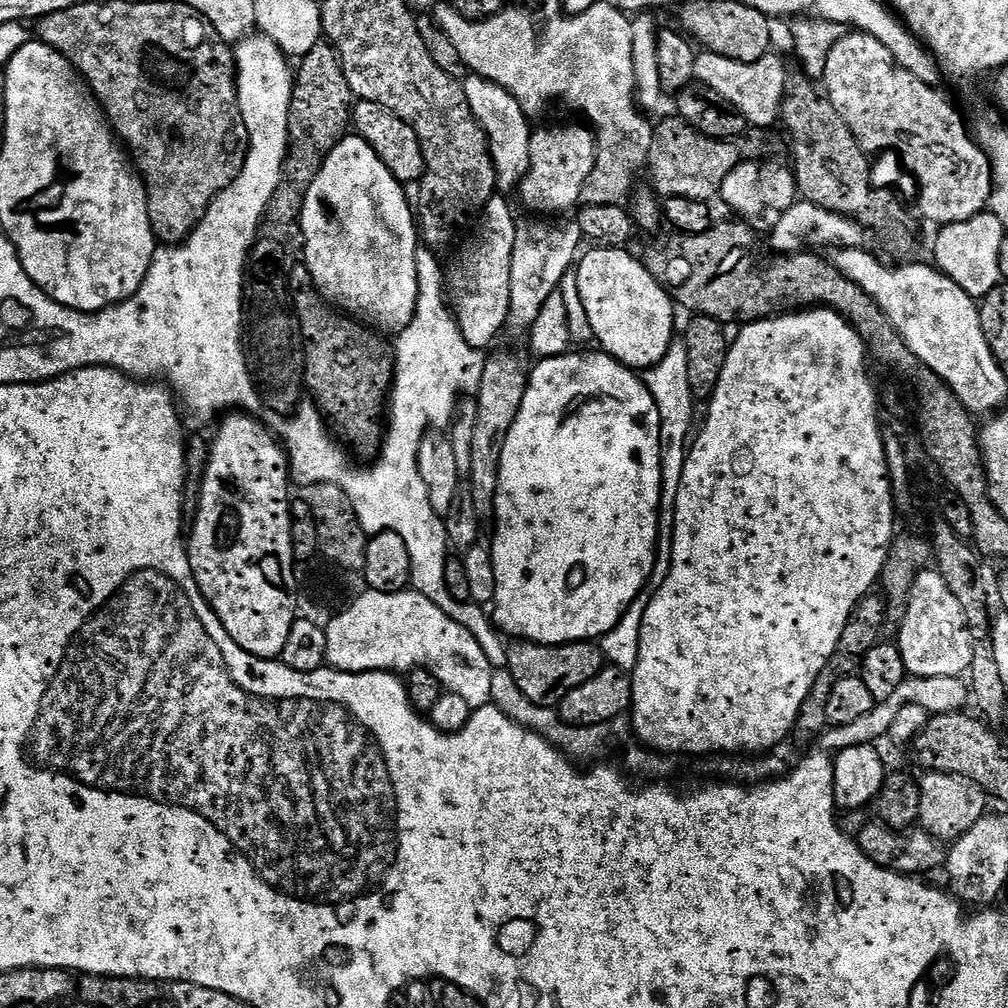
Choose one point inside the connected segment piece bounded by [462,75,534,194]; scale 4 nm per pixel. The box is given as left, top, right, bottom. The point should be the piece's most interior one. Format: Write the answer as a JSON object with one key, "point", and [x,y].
{"point":[503,119]}

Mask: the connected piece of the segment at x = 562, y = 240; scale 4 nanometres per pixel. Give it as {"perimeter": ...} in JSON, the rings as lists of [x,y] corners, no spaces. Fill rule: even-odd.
{"perimeter":[[[520,218],[516,221],[514,254],[510,262],[510,310],[507,327],[522,334],[529,331],[546,298],[559,289],[563,276],[573,267],[581,251],[580,244],[582,245],[580,227],[576,225],[575,219],[528,219],[532,220]]]}

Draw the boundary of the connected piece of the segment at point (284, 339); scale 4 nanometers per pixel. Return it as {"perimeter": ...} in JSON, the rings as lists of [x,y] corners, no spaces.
{"perimeter":[[[321,42],[314,46],[314,50],[310,50],[310,54],[306,54],[299,61],[298,67],[294,72],[294,83],[292,85],[292,97],[290,98],[290,110],[288,111],[288,153],[284,159],[284,165],[282,166],[282,174],[280,175],[280,181],[278,182],[278,190],[274,190],[274,198],[270,198],[268,203],[268,209],[264,212],[264,221],[260,223],[260,228],[256,232],[256,243],[253,244],[252,249],[248,252],[247,267],[250,271],[247,273],[244,281],[244,298],[246,301],[246,327],[242,332],[242,343],[244,346],[244,357],[248,360],[248,370],[252,374],[253,381],[258,389],[259,395],[273,408],[276,412],[284,412],[288,414],[293,411],[294,405],[301,399],[300,391],[305,391],[306,385],[304,383],[304,339],[302,338],[302,330],[299,326],[299,318],[296,316],[296,311],[293,308],[293,301],[290,299],[288,282],[285,273],[279,272],[276,268],[283,268],[283,270],[289,270],[294,267],[295,264],[301,259],[304,250],[304,235],[302,234],[302,226],[300,225],[300,211],[302,206],[306,202],[306,194],[310,194],[310,186],[314,182],[314,178],[318,178],[318,170],[322,170],[322,166],[326,162],[326,158],[334,150],[334,146],[339,144],[346,135],[346,129],[350,124],[350,109],[354,104],[354,97],[350,86],[346,82],[346,74],[342,70],[340,65],[340,53],[336,51],[335,47],[331,43]]]}

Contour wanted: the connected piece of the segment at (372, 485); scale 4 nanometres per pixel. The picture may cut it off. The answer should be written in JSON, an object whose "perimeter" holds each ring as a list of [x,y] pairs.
{"perimeter":[[[427,246],[417,247],[416,261],[418,262],[420,285],[418,286],[416,313],[410,326],[406,326],[406,330],[399,332],[394,340],[396,375],[390,389],[390,407],[386,412],[386,435],[382,445],[382,455],[375,461],[377,464],[373,468],[355,468],[352,465],[353,457],[338,443],[337,437],[333,435],[324,417],[321,416],[320,409],[312,402],[297,403],[294,411],[285,419],[289,420],[278,428],[278,436],[288,454],[288,470],[291,479],[295,483],[297,480],[301,484],[301,489],[304,490],[315,484],[337,484],[346,494],[346,498],[350,498],[350,502],[354,506],[354,514],[358,514],[358,522],[369,537],[376,536],[380,532],[402,534],[402,538],[410,550],[411,587],[426,598],[430,598],[430,602],[434,602],[434,606],[438,606],[446,615],[454,618],[454,622],[458,622],[458,626],[467,630],[476,639],[478,646],[482,646],[482,654],[486,654],[493,669],[507,668],[508,644],[500,629],[496,627],[493,617],[489,613],[487,616],[484,613],[487,611],[481,605],[456,600],[450,594],[450,590],[446,590],[444,571],[450,555],[448,535],[444,529],[441,513],[434,512],[430,506],[430,498],[426,494],[426,482],[422,478],[422,474],[418,474],[418,446],[422,442],[422,438],[431,428],[444,430],[451,425],[456,415],[456,405],[462,396],[460,391],[464,391],[464,394],[475,394],[479,390],[486,359],[485,353],[481,349],[470,346],[470,342],[466,342],[466,338],[462,338],[462,330],[456,324],[456,318],[452,315],[449,301],[446,299],[444,285],[446,272],[442,264],[440,268],[436,256],[437,253]]]}

